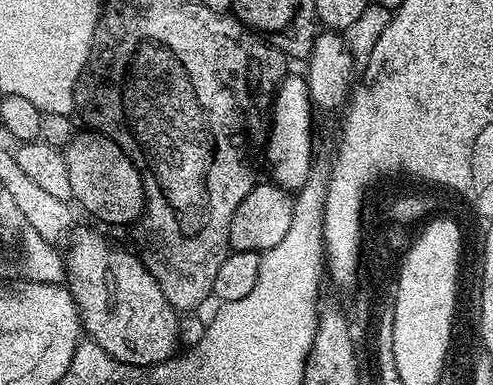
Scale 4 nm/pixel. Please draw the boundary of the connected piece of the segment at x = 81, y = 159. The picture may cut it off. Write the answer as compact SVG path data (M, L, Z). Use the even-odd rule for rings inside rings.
M85 131L71 137L64 146L71 195L88 212L110 225L126 225L137 222L144 212L142 180L128 155L120 151L115 141L103 137L97 131Z

